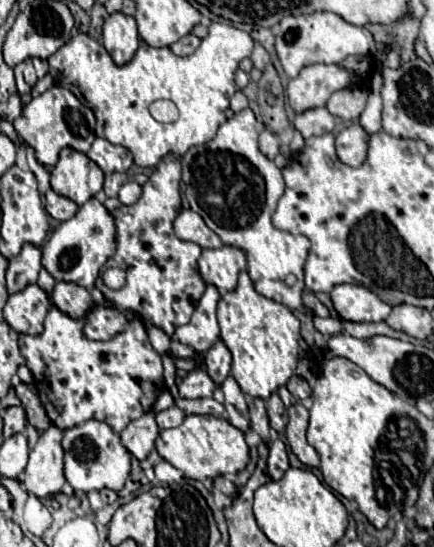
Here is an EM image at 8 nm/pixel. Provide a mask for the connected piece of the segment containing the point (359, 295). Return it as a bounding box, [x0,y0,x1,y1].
[329,285,391,321]

